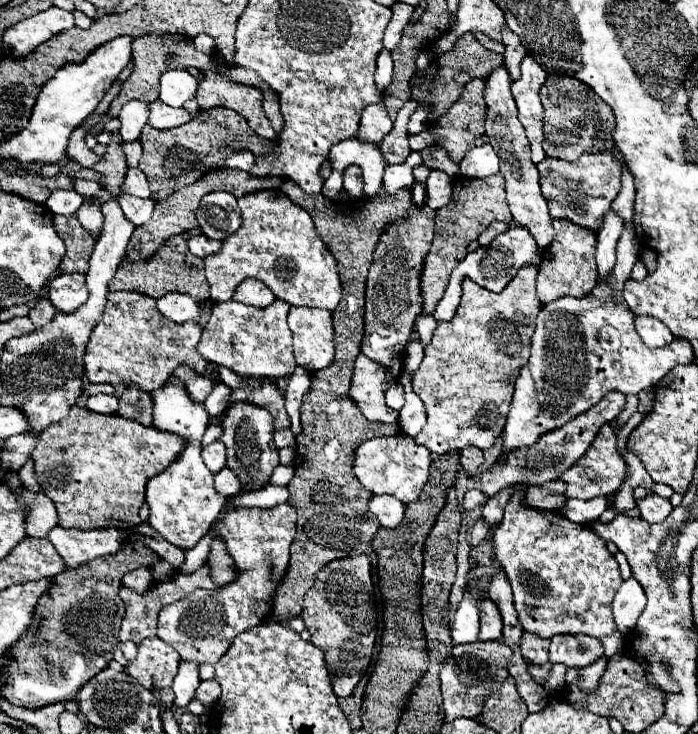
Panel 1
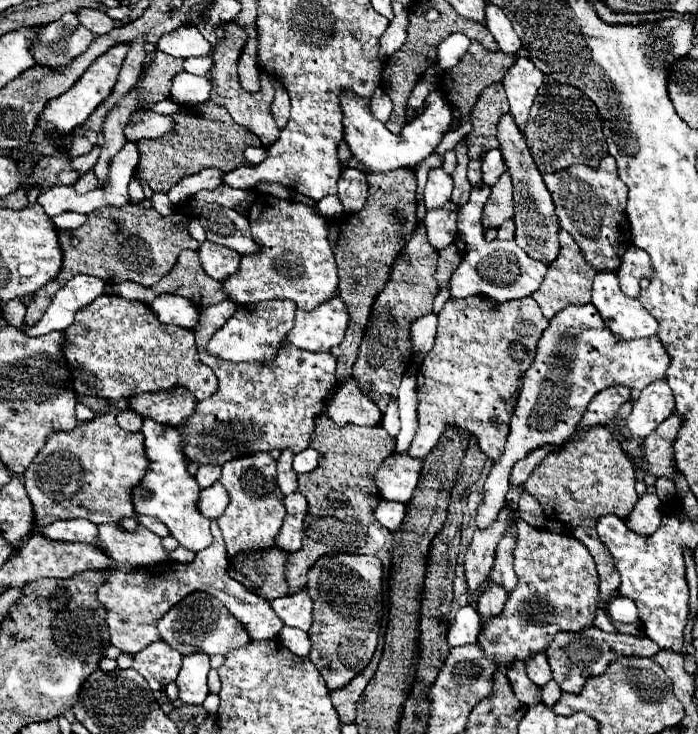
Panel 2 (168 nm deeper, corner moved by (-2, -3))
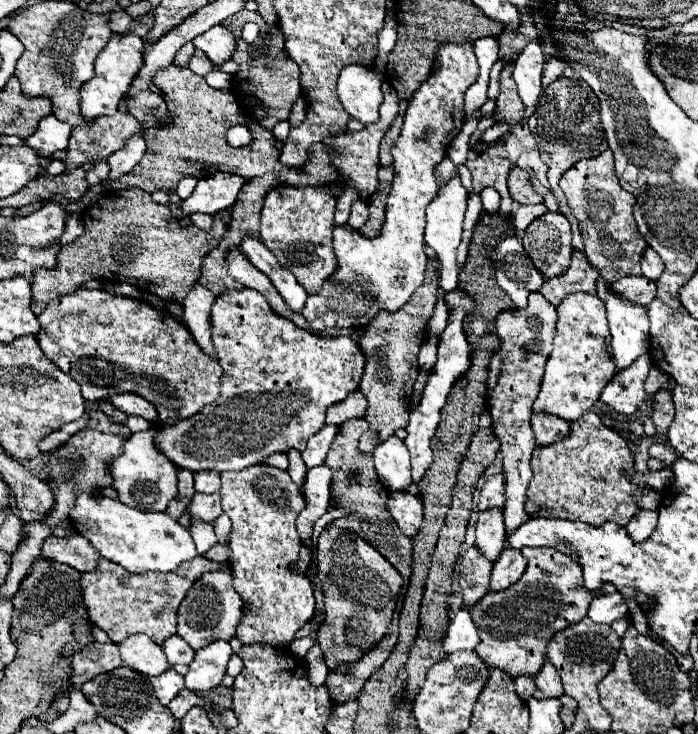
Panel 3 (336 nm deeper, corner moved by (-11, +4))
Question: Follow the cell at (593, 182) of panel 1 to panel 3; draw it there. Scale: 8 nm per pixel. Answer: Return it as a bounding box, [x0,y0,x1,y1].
[560,150,646,284]

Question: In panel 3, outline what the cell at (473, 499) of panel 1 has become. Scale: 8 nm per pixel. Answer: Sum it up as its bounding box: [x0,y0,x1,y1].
[478,474,504,510]

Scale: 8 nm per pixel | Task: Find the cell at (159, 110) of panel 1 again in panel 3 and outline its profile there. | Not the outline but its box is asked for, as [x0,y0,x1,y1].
[66,110,144,172]

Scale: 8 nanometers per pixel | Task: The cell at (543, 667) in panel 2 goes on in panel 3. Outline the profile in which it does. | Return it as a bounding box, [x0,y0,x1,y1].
[534,660,564,698]

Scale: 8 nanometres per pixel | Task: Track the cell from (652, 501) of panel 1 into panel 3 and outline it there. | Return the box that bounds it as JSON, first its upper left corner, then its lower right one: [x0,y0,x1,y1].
[626,508,658,542]

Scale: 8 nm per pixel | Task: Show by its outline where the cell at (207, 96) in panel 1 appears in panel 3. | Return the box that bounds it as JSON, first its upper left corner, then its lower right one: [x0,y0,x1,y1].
[222,10,300,130]

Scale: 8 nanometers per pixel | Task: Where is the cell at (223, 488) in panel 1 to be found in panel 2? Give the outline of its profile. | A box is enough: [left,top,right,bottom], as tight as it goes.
[199,485,227,519]

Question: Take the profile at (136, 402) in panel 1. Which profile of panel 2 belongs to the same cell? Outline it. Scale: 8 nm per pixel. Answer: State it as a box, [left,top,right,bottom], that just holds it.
[117,409,143,433]

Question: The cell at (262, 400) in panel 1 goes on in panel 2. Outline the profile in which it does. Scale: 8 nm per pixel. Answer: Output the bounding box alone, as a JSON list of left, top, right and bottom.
[179,299,339,465]

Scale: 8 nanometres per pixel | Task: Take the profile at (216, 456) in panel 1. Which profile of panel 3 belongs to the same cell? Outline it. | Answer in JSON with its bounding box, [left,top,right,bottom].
[194,470,220,494]

